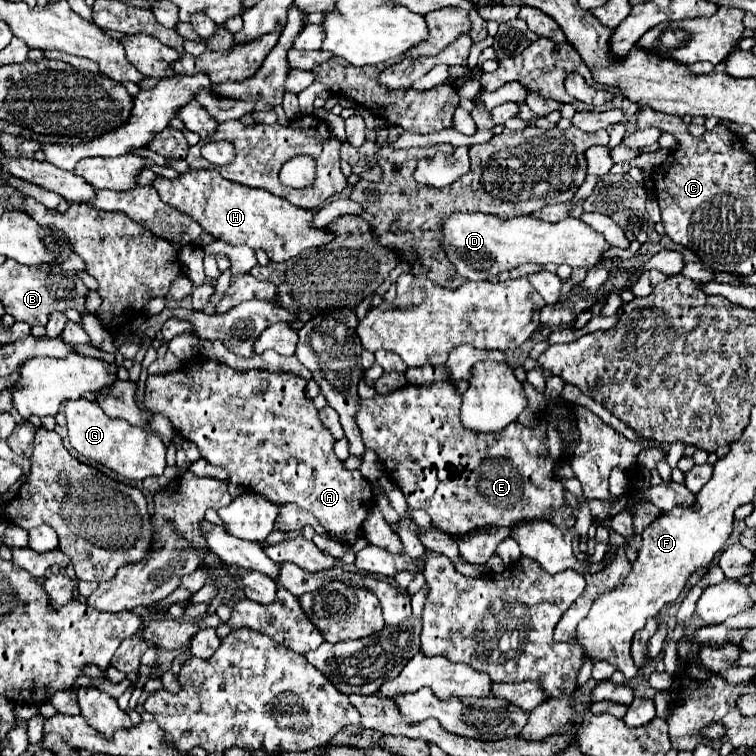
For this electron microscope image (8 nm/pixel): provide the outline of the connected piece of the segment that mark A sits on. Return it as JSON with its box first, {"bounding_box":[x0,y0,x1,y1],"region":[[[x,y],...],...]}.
{"bounding_box":[145,355,373,543],"region":[[[195,355],[193,359],[183,361],[181,369],[173,373],[149,375],[145,405],[153,413],[167,415],[175,431],[185,441],[193,441],[197,445],[203,459],[211,465],[225,467],[229,471],[229,481],[275,503],[297,503],[301,509],[313,513],[329,533],[347,535],[349,543],[355,543],[367,517],[367,509],[373,507],[373,489],[359,471],[347,471],[335,457],[335,439],[327,433],[327,429],[323,429],[323,425],[319,425],[317,409],[303,393],[305,385],[307,381],[293,373],[241,373],[205,355]]]}

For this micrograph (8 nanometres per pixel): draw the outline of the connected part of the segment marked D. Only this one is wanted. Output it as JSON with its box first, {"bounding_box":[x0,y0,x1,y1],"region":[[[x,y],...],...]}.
{"bounding_box":[443,213,607,281],"region":[[[453,213],[443,221],[443,247],[459,275],[469,281],[485,281],[525,263],[567,263],[571,267],[593,267],[601,263],[607,241],[581,219],[572,217],[557,223],[545,223],[535,217],[501,221],[499,217],[485,213]]]}

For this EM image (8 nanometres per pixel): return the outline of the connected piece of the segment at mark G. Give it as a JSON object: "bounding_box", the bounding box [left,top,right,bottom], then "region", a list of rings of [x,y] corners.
{"bounding_box":[65,399,167,481],"region":[[[85,399],[67,401],[65,415],[67,415],[69,443],[87,461],[101,463],[107,469],[131,481],[143,481],[145,477],[163,475],[167,467],[165,445],[155,433],[147,433],[143,427],[129,425],[123,419],[111,419],[93,401],[85,401]]]}

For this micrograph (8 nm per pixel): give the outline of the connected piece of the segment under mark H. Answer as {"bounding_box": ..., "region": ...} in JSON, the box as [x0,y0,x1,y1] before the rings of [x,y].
{"bounding_box":[153,169,335,263],"region":[[[191,169],[175,181],[157,177],[153,181],[153,187],[165,203],[173,205],[181,213],[195,217],[215,239],[231,245],[249,245],[251,249],[261,249],[271,261],[277,263],[299,255],[307,247],[327,245],[335,237],[327,227],[319,229],[313,225],[313,211],[295,207],[283,197],[269,193],[267,189],[255,189],[225,181],[217,171]]]}

